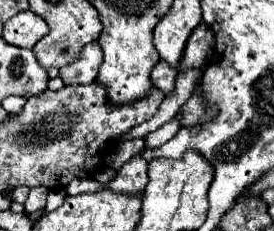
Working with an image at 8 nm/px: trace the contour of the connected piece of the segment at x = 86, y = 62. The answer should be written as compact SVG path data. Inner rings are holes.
M98 41L88 43L80 51L80 55L72 61L72 65L60 67L60 77L66 85L82 85L82 83L92 83L98 75L98 67L102 63L102 49Z

